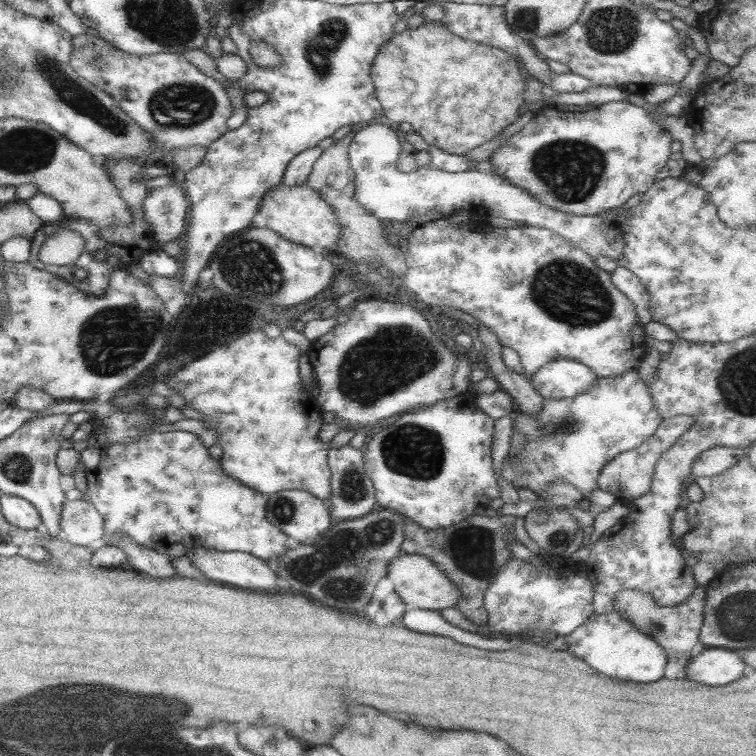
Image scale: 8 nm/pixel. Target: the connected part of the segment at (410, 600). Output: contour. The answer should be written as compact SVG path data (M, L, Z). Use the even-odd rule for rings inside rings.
M418 554L397 555L389 559L385 578L393 584L392 591L401 598L406 610L421 609L441 612L442 608L449 608L455 605L459 590L451 584L451 580L428 558Z

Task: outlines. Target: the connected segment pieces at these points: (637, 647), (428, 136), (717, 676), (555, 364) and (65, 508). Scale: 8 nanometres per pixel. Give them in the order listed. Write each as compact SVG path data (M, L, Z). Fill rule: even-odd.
M615 611L589 616L569 634L555 637L545 647L549 651L569 651L602 676L635 684L647 684L662 679L667 662L663 648L654 641L651 634L646 635L637 630Z
M429 20L417 28L392 33L389 40L379 47L369 76L383 118L417 132L428 146L435 146L447 154L463 155L497 136L517 118L517 110L524 102L526 78L519 72L515 58L497 47L451 35L438 21Z
M705 647L687 664L685 679L705 686L725 686L748 671L739 654L715 647Z
M559 358L535 370L528 379L538 395L549 399L579 396L599 378L584 364Z
M82 498L64 499L59 520L59 539L68 543L97 550L103 546L103 520L101 515Z

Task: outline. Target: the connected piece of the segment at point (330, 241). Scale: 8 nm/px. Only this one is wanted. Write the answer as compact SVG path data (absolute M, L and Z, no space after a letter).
M280 184L261 200L258 213L265 216L265 227L289 242L323 252L337 242L340 223L327 202L311 188L303 185L281 187Z

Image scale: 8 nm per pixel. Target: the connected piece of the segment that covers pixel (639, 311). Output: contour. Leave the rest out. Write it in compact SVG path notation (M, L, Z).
M617 266L609 273L609 276L611 284L631 301L639 325L643 328L650 322L648 294L644 286L633 273L621 266Z

